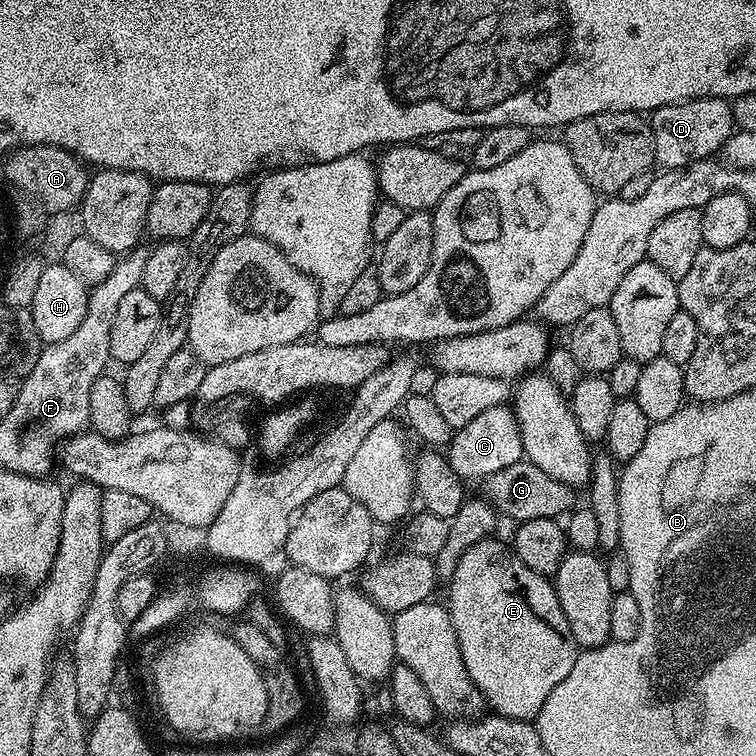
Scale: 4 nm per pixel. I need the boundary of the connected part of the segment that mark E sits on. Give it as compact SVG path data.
M496 539L474 542L474 546L462 554L450 581L452 589L448 592L447 609L458 634L462 662L466 662L474 686L482 690L487 707L495 715L532 722L542 710L542 702L550 698L550 690L574 670L578 645L572 637L570 622L566 622L566 614L562 614L553 581L530 570L505 541L504 545Z

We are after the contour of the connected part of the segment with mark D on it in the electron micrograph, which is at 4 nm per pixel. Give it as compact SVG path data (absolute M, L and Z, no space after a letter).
M703 96L697 100L684 100L680 104L667 104L650 116L652 154L657 165L664 170L685 168L696 160L715 157L732 136L732 105L719 96Z

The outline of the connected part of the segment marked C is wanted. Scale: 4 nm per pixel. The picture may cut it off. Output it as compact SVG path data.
M504 404L490 406L490 410L482 410L478 418L453 431L452 439L446 445L446 459L454 474L464 482L483 482L489 476L498 474L498 470L506 470L506 466L514 466L514 462L523 460L524 447L515 411Z

